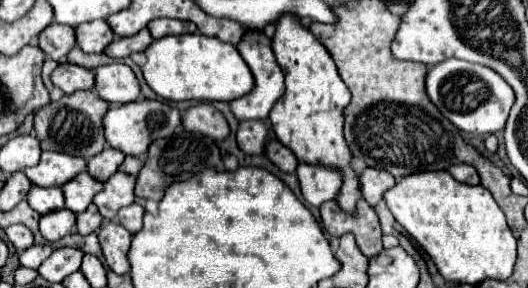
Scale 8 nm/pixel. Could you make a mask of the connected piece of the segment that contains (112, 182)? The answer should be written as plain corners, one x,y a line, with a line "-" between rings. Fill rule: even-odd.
116,171
104,183
104,189
94,197
94,205
98,207
98,211
104,219
112,221
122,207
134,203
134,199
136,199
134,197
134,181
136,181
136,177

